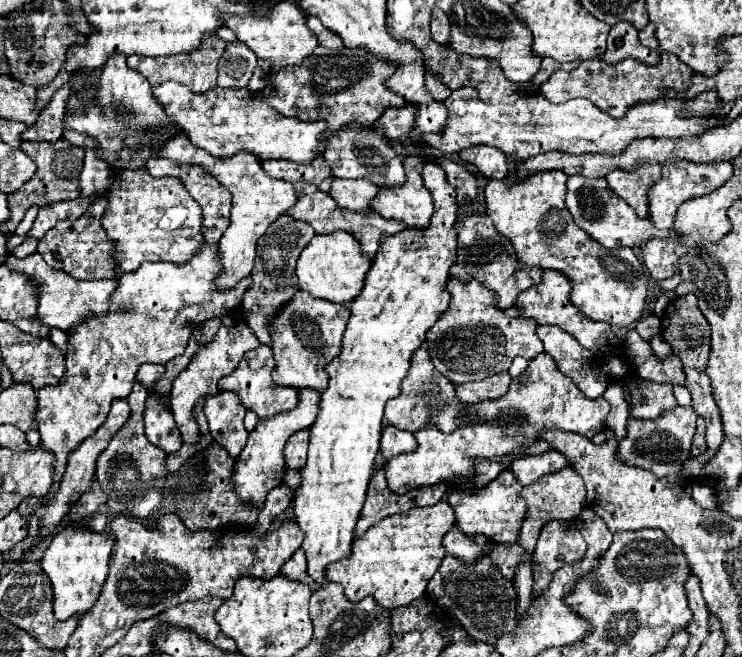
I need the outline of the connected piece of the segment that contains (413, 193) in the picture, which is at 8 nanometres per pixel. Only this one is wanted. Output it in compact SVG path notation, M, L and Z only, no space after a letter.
M407 157L403 163L407 181L401 187L393 189L381 189L377 199L371 201L371 207L387 217L387 219L399 219L407 223L407 227L425 229L431 221L433 203L431 203L431 191L423 185L423 157Z

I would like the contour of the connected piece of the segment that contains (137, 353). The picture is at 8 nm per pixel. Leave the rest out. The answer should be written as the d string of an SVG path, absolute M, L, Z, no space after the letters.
M205 243L203 249L201 249L201 253L195 255L195 257L193 257L189 263L185 263L185 265L175 265L175 263L143 263L135 273L125 273L123 277L117 279L115 297L111 297L111 313L107 313L107 317L87 317L87 321L81 321L79 325L75 325L75 329L71 329L71 333L67 333L67 355L65 355L65 359L67 359L67 369L65 369L65 373L63 373L59 385L47 385L47 387L43 387L41 391L37 391L37 413L35 413L35 419L37 419L37 423L39 423L41 447L43 447L43 449L49 449L51 453L55 453L55 485L53 485L53 491L55 491L55 487L59 485L59 481L61 481L61 477L63 477L63 471L65 471L65 463L67 463L69 453L71 453L75 447L79 447L89 435L93 435L93 433L97 431L97 427L105 421L105 417L107 417L107 413L109 413L109 409L111 409L113 399L125 399L125 397L131 393L131 387L133 387L133 383L135 383L135 373L137 373L137 369L139 369L143 363L167 363L167 361L171 361L173 357L181 355L181 353L185 351L185 347L187 347L189 337L191 337L191 331L189 331L189 325L187 325L189 321L193 321L193 323L203 323L203 321L207 321L207 319L213 319L213 317L217 317L217 315L223 315L223 313L235 309L235 307L241 303L243 291L251 285L251 279L247 277L247 279L239 281L239 283L237 283L233 289L229 289L229 291L217 291L217 289L215 289L215 279L217 279L217 275L219 275L219 263L217 263L215 253L217 253L217 245Z

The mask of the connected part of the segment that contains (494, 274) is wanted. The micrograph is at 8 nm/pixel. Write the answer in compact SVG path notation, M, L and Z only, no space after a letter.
M479 213L467 215L455 223L455 231L457 231L459 245L457 245L457 259L451 265L451 277L461 279L461 281L477 279L481 285L485 285L487 289L491 289L499 295L497 307L507 309L507 307L515 305L517 295L521 293L517 289L517 271L525 271L533 279L533 283L539 283L541 277L537 277L537 273L541 273L541 269L533 271L535 267L523 265L517 259L517 253L515 253L511 241L493 227L493 223L487 215L479 215Z

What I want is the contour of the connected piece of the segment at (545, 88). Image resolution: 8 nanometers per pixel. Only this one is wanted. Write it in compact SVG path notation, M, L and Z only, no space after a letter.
M661 53L661 61L655 67L633 59L625 59L619 65L607 65L601 59L587 59L581 61L573 71L557 71L547 83L541 85L541 95L551 103L565 103L567 99L585 97L611 117L623 117L623 113L627 113L627 109L639 101L655 101L659 97L667 97L667 91L685 93L691 87L693 75L695 71L689 65L683 65L671 53Z

